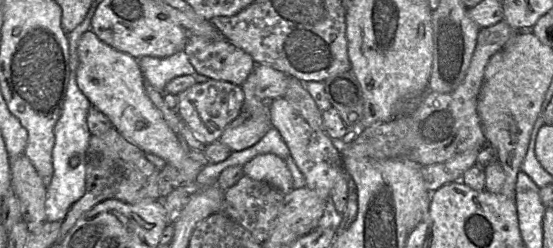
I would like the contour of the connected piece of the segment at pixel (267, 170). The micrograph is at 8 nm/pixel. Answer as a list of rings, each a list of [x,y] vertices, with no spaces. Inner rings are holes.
[[[274,154],[255,156],[243,166],[245,176],[263,181],[278,189],[283,195],[293,189],[293,180],[285,161]]]

